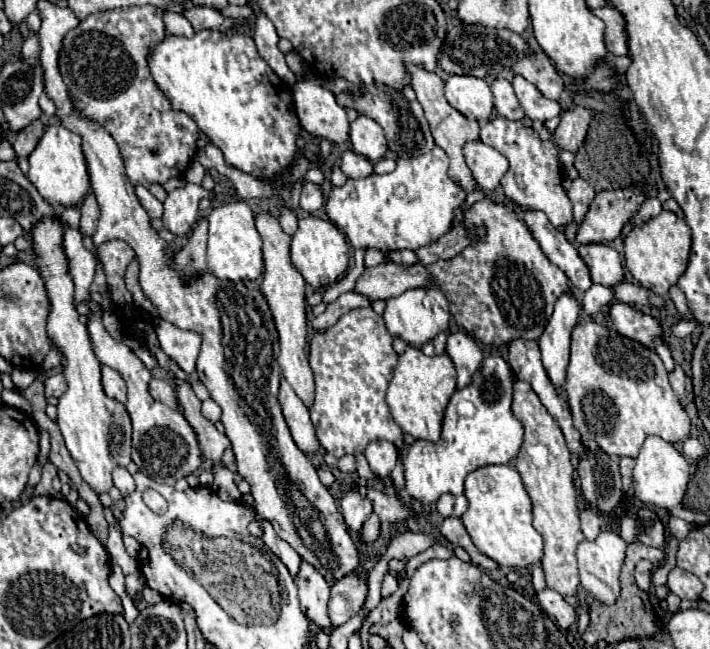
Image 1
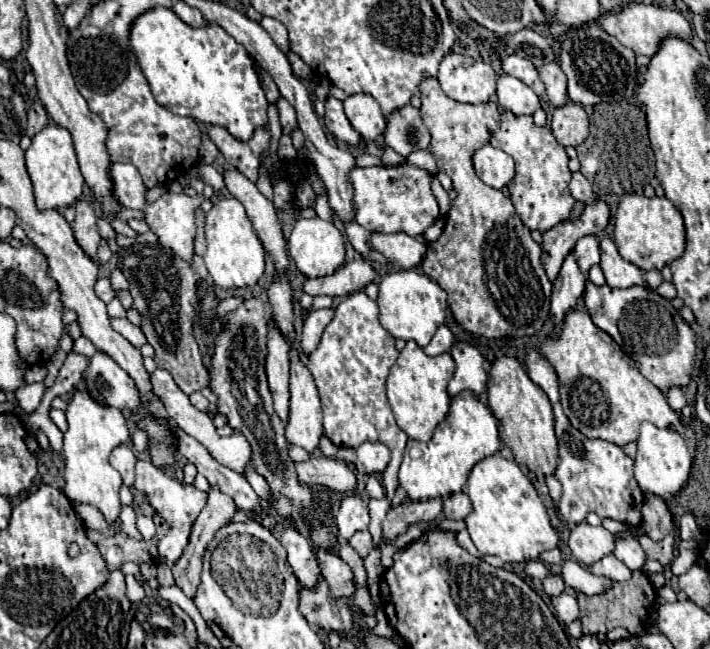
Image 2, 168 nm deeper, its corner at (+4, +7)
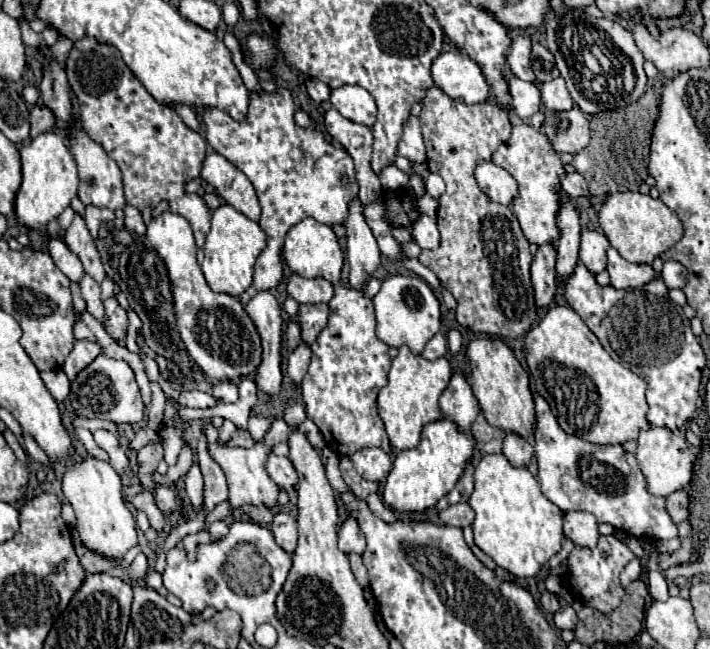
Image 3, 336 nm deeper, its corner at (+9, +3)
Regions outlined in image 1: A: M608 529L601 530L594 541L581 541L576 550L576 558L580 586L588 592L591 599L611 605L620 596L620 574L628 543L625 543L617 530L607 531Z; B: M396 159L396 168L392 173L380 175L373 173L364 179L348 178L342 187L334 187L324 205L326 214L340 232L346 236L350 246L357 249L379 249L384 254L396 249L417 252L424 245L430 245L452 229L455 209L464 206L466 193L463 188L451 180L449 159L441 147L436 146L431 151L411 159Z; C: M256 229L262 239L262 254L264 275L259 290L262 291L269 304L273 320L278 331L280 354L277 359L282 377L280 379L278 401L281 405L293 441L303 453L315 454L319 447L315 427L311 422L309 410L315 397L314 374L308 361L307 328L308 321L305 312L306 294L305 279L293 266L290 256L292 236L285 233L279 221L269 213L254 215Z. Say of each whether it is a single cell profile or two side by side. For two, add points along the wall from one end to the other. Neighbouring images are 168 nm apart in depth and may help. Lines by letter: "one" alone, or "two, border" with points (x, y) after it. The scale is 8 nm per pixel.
A: one
B: one
C: two, border (282, 376), (294, 393), (308, 410)

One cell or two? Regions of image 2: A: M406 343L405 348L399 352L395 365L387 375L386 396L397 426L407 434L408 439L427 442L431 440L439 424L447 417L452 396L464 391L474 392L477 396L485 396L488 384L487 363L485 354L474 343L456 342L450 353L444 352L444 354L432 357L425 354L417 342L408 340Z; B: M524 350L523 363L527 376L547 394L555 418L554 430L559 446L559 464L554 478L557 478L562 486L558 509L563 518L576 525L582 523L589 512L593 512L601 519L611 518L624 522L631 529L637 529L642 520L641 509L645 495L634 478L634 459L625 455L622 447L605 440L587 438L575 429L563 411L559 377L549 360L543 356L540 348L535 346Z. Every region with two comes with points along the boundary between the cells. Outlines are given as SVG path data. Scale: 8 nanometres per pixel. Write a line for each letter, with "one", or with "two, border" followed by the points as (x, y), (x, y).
A: two, border (450, 353), (455, 364), (453, 374), (446, 387), (450, 397)
B: one

